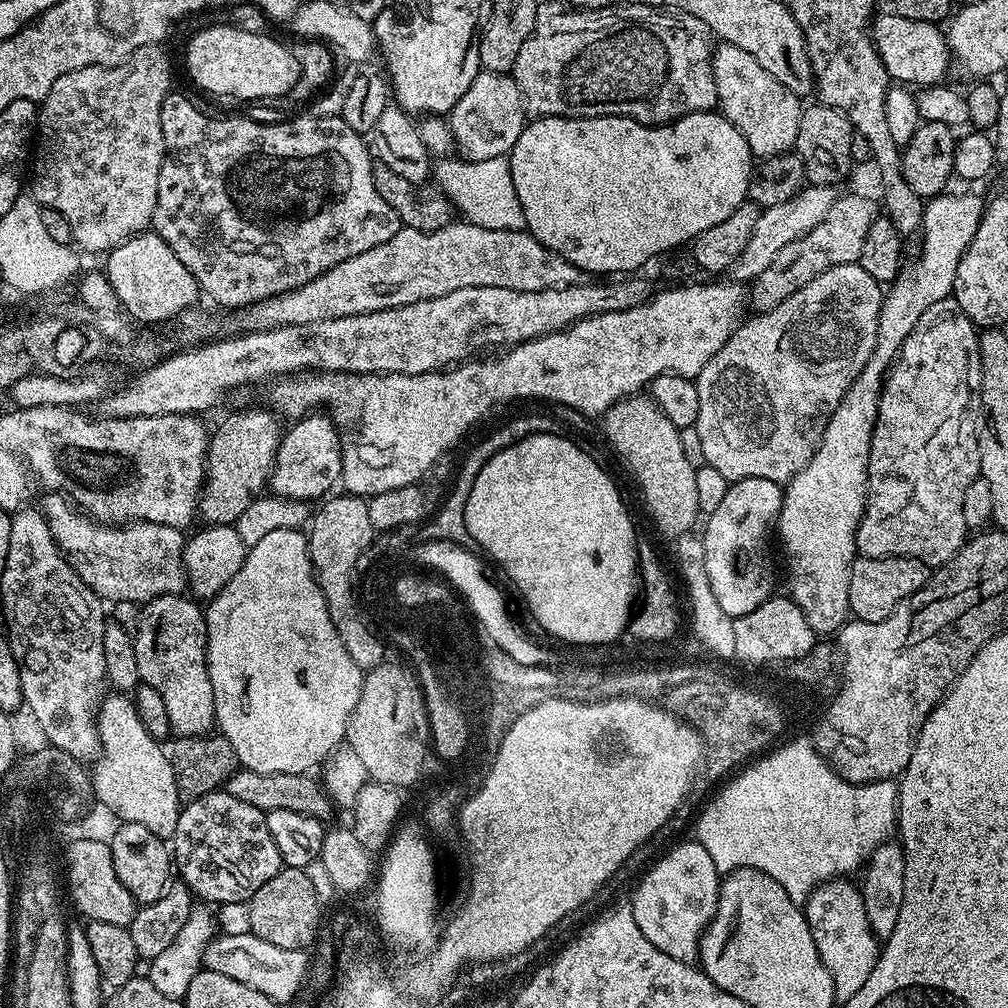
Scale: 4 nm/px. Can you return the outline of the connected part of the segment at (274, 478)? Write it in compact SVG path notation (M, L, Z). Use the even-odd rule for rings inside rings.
M309 414L295 421L289 428L292 429L289 432L287 429L280 437L270 477L271 491L286 500L319 501L335 489L332 488L335 484L341 483L340 436L331 419L324 414Z

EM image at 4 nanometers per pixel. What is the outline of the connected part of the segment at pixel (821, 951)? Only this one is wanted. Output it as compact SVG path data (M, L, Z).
M837 878L821 882L818 887L813 888L803 905L814 946L826 970L830 970L836 999L840 1002L854 998L854 994L858 994L858 990L866 986L866 978L870 978L882 951L881 941L866 918L864 893L850 881L848 878Z

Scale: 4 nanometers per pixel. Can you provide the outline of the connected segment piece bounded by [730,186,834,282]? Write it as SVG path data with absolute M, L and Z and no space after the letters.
M805 186L787 204L763 209L758 222L754 225L754 234L750 234L750 242L746 242L746 250L742 250L742 254L730 269L731 279L736 282L755 280L758 274L762 274L762 270L766 270L766 266L770 266L770 262L776 260L778 250L782 250L782 246L806 235L810 230L814 230L814 226L818 226L818 222L824 220L833 199L834 192L831 187Z

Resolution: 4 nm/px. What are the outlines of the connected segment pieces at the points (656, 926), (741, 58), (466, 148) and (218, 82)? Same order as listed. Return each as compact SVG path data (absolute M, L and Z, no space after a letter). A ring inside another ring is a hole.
M689 838L685 844L676 844L644 877L632 896L630 907L634 914L634 922L638 922L638 930L646 934L662 954L670 954L683 964L692 964L700 955L700 936L707 928L709 921L716 915L716 902L720 897L721 873L714 866L714 858L706 854L706 850L695 839Z
M721 43L715 49L712 73L719 111L746 138L753 157L783 156L795 149L802 111L801 97L782 86L774 74L766 74L753 56L733 44Z
M481 70L474 82L470 82L470 90L466 90L466 94L462 94L451 112L447 113L446 123L463 159L485 160L508 156L526 123L524 100L511 75Z
M216 24L213 28L202 29L189 42L188 72L198 87L216 96L260 100L263 96L287 97L298 82L300 66L287 43L279 44L274 37L263 36L260 32Z

